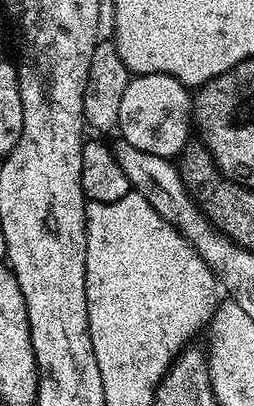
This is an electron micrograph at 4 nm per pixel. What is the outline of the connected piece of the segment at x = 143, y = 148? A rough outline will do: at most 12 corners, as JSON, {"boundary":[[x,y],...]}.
{"boundary":[[167,74],[131,77],[116,130],[177,159],[192,138],[191,91]]}

